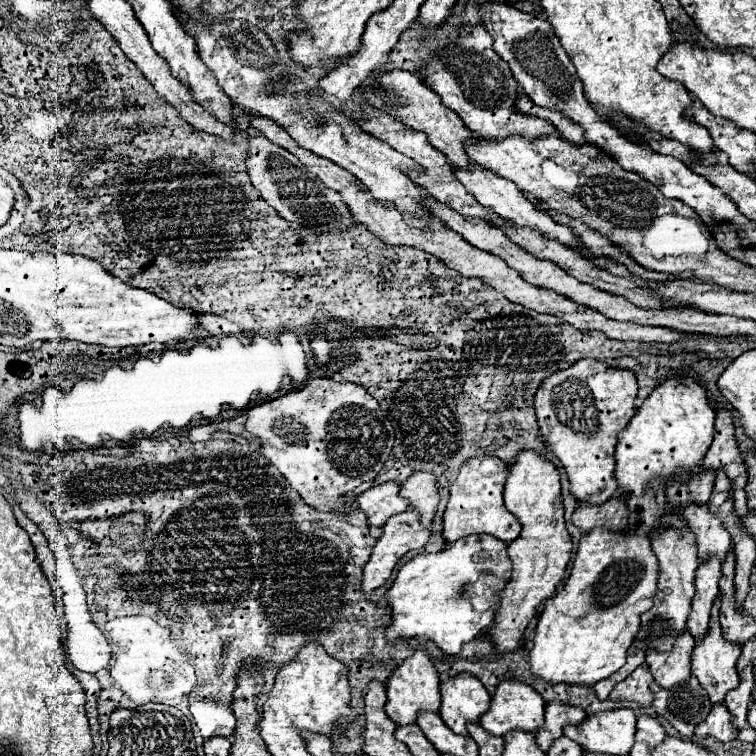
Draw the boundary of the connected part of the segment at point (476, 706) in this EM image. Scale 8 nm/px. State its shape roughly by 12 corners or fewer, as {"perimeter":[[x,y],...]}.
{"perimeter":[[471,674],[441,684],[443,722],[461,736],[491,696]]}

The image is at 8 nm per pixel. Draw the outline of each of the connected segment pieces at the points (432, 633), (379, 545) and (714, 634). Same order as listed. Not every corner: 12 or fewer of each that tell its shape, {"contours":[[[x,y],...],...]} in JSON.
{"contours":[[[467,536],[403,564],[389,642],[443,654],[481,638],[507,544]],[[419,514],[387,520],[363,566],[361,592],[383,586],[409,550],[431,536]],[[715,600],[711,630],[691,654],[691,674],[711,704],[739,684],[741,646],[723,640]]]}

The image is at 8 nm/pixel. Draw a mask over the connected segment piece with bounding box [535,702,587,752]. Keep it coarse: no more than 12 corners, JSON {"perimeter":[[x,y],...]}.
{"perimeter":[[545,706],[545,728],[535,734],[539,748],[549,752],[565,726],[583,722],[581,708]]}

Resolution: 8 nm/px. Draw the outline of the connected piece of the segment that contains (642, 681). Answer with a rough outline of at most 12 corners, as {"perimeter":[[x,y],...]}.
{"perimeter":[[643,664],[617,684],[609,700],[633,700],[639,706],[653,702],[653,676]]}

